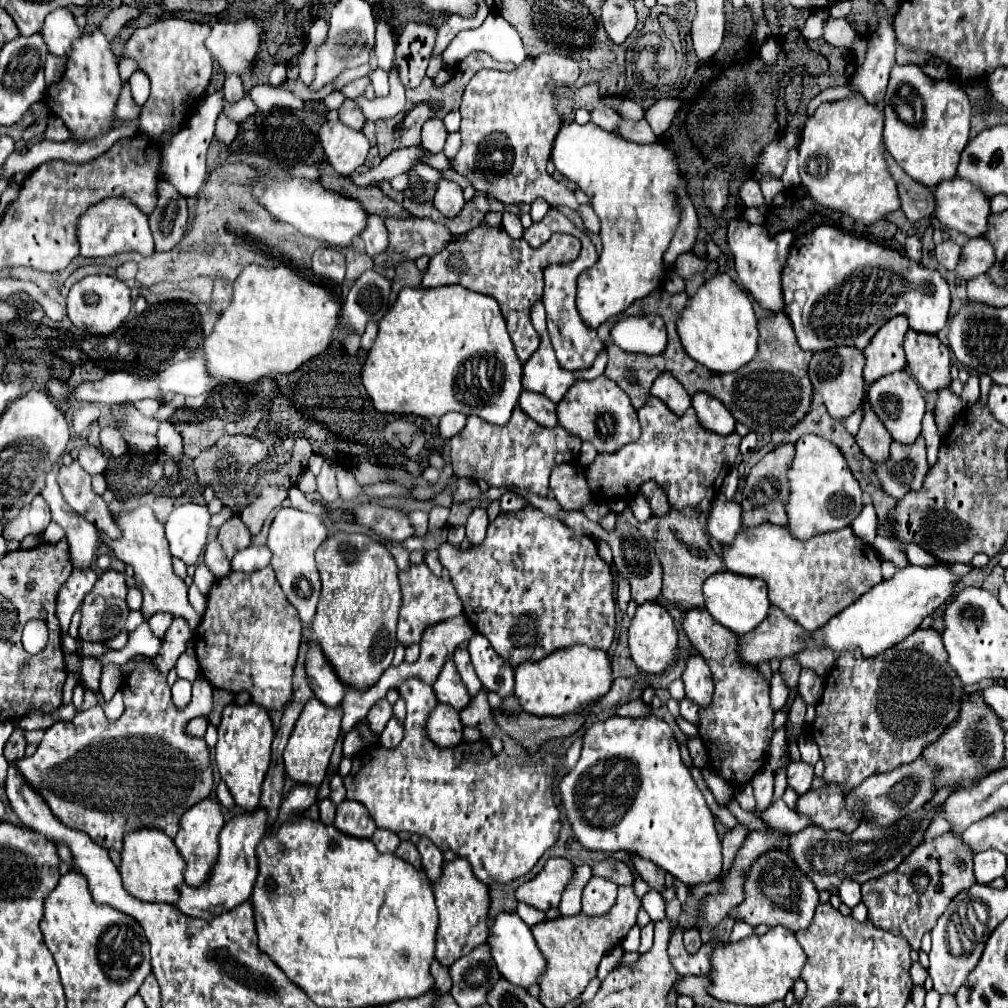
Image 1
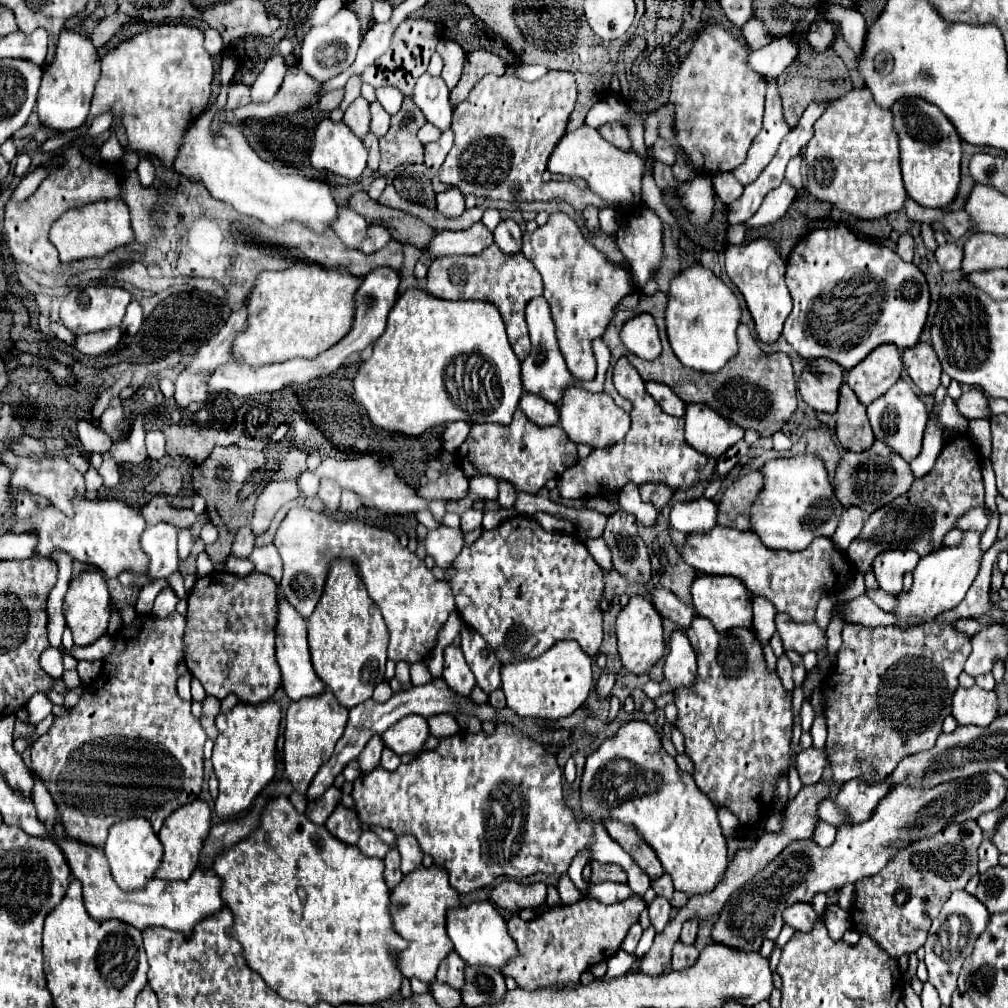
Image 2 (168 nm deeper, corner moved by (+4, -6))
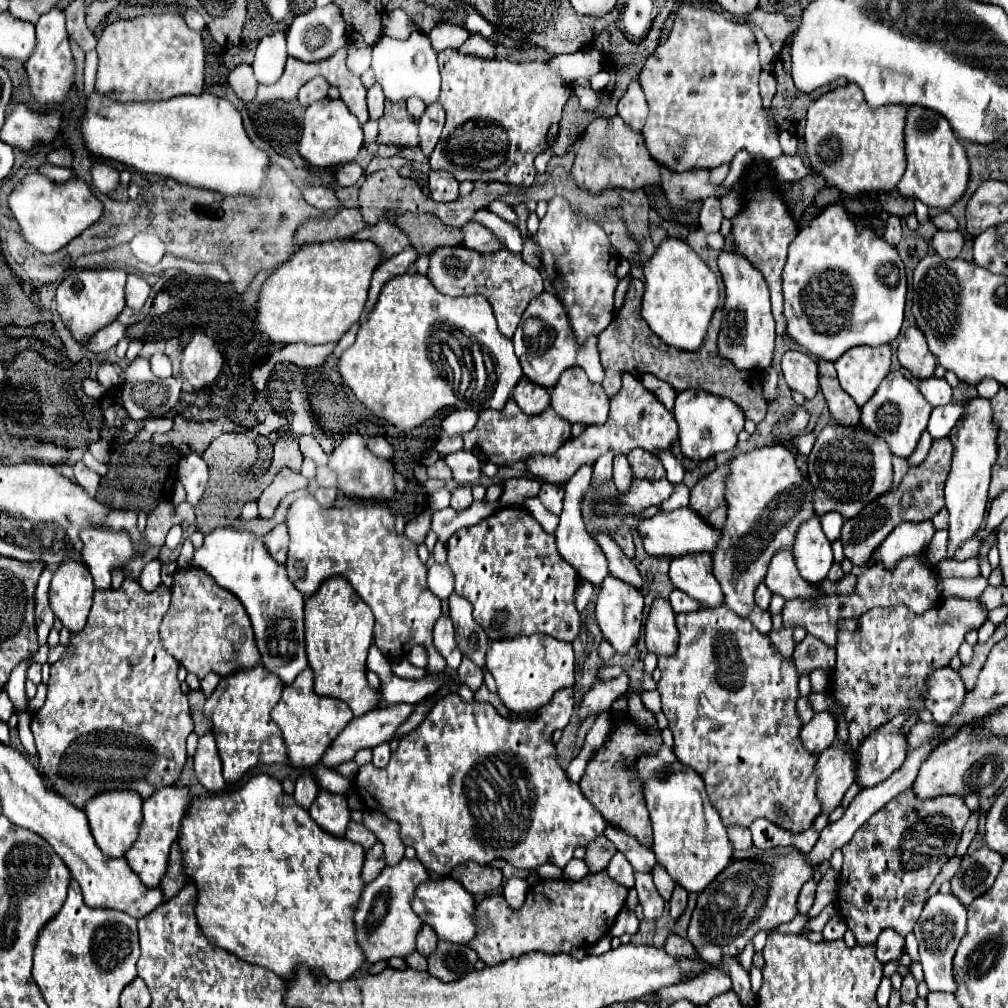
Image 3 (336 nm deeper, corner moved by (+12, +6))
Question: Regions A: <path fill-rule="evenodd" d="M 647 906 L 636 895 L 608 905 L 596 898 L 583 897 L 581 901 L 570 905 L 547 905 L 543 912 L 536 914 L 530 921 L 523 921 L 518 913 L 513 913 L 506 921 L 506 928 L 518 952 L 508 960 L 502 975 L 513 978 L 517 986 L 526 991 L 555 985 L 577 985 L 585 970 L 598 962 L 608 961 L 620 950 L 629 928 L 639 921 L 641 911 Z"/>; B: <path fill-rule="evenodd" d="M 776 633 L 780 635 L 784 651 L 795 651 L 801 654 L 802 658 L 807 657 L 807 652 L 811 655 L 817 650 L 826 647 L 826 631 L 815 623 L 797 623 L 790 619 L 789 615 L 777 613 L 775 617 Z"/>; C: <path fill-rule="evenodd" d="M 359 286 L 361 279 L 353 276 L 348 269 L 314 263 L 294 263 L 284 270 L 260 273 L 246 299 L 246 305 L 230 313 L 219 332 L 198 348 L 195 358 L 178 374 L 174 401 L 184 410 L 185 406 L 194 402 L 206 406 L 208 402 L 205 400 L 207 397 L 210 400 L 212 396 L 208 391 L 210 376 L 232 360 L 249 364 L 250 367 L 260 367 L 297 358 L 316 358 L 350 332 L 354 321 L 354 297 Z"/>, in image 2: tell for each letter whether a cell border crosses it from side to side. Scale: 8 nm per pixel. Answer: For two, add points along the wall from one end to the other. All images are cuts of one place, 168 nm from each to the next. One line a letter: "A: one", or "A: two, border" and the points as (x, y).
A: one
B: one
C: two, border (246, 305), (245, 327), (234, 338), (231, 346), (231, 357), (233, 359)

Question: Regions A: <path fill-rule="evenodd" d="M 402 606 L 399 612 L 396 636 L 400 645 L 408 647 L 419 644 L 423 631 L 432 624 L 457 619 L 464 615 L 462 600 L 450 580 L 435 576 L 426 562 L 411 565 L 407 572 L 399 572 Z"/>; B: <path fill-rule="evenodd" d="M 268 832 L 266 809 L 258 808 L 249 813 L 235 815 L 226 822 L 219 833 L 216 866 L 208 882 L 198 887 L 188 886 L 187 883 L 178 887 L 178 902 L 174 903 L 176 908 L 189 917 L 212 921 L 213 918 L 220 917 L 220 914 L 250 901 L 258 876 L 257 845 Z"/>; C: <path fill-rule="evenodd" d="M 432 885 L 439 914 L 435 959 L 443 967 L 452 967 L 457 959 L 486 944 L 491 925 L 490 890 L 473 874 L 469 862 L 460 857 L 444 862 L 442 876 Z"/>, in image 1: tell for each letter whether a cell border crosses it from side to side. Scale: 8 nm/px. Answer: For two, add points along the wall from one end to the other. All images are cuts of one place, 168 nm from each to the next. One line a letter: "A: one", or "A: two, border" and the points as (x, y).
A: one
B: one
C: one

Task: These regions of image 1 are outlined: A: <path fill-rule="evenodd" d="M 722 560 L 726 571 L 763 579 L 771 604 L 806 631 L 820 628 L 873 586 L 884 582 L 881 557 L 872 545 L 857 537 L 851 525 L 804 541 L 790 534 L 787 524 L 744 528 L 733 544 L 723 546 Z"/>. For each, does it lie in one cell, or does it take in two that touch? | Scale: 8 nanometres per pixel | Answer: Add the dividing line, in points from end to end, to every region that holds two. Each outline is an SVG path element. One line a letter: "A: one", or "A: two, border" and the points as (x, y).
A: one

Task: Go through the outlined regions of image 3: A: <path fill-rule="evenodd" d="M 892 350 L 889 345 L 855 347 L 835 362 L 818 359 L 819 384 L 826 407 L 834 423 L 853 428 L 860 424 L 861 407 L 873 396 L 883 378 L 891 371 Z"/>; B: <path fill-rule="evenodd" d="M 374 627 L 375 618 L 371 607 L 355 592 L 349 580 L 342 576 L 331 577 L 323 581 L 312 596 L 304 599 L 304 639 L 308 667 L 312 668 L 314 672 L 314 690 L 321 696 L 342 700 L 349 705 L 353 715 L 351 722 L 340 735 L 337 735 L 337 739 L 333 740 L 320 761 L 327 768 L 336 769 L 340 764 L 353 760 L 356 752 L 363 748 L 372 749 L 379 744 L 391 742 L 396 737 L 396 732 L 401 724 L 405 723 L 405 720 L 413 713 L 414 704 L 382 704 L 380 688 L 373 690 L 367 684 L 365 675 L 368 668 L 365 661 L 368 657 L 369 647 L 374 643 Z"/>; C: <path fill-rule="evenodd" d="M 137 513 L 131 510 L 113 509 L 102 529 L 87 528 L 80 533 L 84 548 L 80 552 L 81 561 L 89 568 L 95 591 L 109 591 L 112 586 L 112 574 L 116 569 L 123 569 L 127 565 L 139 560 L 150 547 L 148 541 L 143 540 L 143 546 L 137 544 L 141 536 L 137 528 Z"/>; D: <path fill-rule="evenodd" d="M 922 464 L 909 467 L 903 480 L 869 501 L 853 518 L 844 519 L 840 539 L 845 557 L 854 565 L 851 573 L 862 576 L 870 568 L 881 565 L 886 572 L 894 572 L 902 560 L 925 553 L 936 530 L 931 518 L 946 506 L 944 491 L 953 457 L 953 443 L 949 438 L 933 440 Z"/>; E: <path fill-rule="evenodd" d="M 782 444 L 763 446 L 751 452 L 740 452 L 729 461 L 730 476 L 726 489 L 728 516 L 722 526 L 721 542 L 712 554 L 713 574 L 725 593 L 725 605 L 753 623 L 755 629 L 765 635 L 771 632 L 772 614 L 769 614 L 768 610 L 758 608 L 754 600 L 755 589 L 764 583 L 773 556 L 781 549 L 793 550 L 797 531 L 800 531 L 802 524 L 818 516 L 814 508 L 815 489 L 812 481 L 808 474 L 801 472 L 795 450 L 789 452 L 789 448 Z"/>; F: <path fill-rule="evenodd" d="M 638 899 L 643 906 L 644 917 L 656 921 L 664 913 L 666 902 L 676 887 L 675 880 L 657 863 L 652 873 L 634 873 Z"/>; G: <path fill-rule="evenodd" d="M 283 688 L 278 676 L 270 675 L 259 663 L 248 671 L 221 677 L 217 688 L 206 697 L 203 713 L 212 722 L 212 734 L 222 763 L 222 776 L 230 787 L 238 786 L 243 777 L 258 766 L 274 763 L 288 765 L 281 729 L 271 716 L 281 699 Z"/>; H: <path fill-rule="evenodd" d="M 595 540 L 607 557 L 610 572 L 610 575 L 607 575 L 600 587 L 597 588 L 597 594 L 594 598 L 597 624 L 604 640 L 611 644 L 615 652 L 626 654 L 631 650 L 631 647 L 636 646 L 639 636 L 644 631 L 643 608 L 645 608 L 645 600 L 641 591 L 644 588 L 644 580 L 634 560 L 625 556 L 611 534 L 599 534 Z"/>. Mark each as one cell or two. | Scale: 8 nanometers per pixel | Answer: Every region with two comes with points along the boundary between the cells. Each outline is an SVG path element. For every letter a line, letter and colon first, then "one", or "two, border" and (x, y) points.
A: two, border (834, 362), (840, 387), (860, 407)
B: two, border (381, 703), (378, 707), (374, 707), (359, 716), (353, 716)
C: two, border (104, 528), (125, 529), (136, 538)
D: two, border (931, 520), (902, 521), (872, 551), (863, 563), (854, 565)
E: one
F: two, border (652, 873), (651, 877), (656, 890), (666, 901)
G: one
H: two, border (609, 575), (622, 579), (641, 589)

